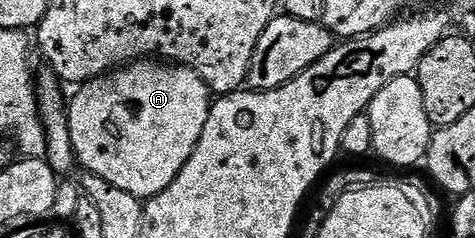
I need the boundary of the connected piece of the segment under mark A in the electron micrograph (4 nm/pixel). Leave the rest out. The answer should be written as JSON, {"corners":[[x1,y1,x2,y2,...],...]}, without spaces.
{"corners":[[137,60,86,81,67,107,78,164,120,190,147,200,162,193,187,164,208,120,212,93,191,68]]}

